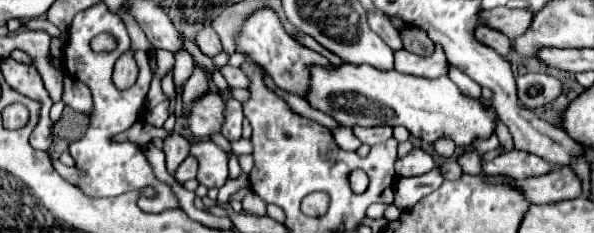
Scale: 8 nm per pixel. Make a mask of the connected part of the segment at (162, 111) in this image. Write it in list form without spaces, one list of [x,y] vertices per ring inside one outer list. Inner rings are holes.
[[[167,98],[167,100],[159,102],[155,108],[147,110],[147,112],[145,112],[145,122],[151,124],[151,126],[161,128],[161,126],[165,124],[167,116],[169,116],[169,102],[171,102],[171,98]]]

